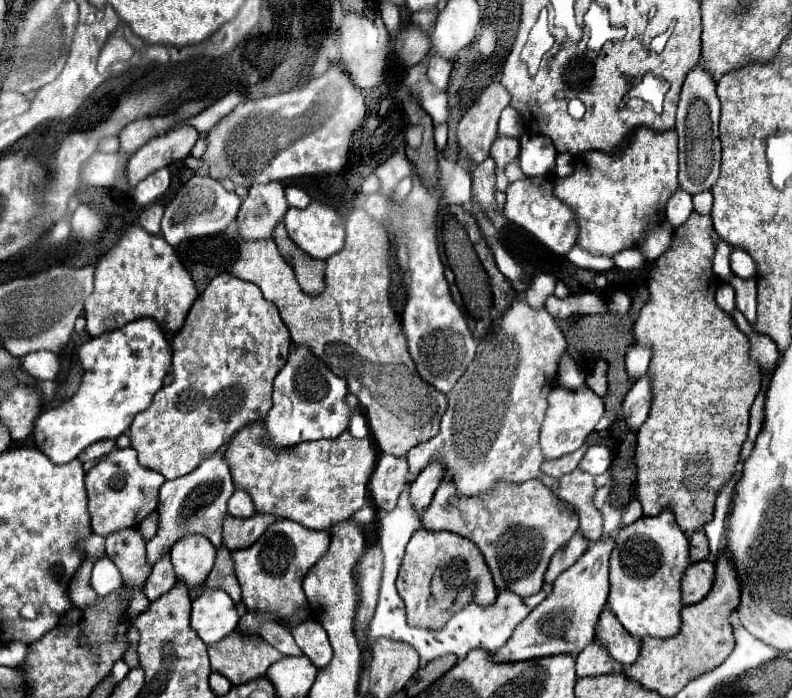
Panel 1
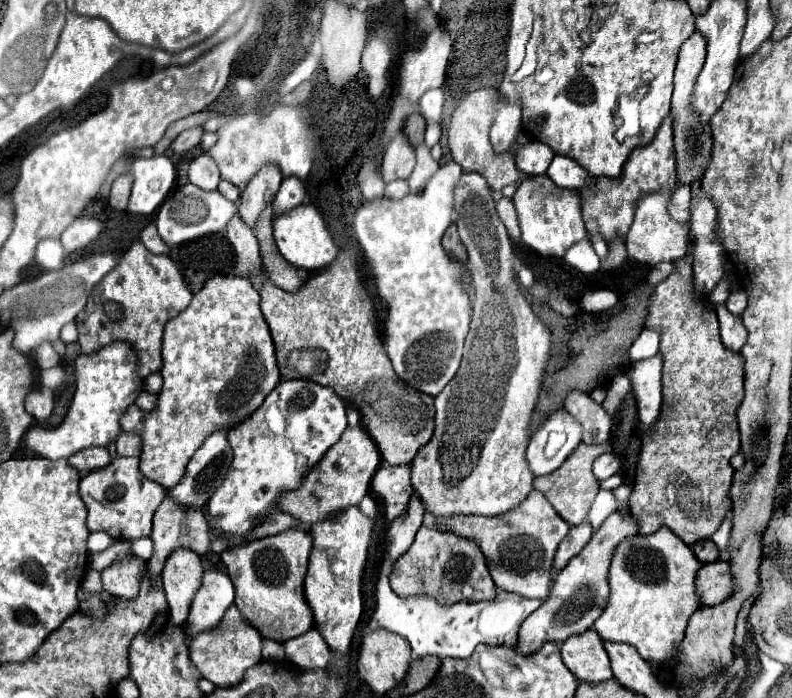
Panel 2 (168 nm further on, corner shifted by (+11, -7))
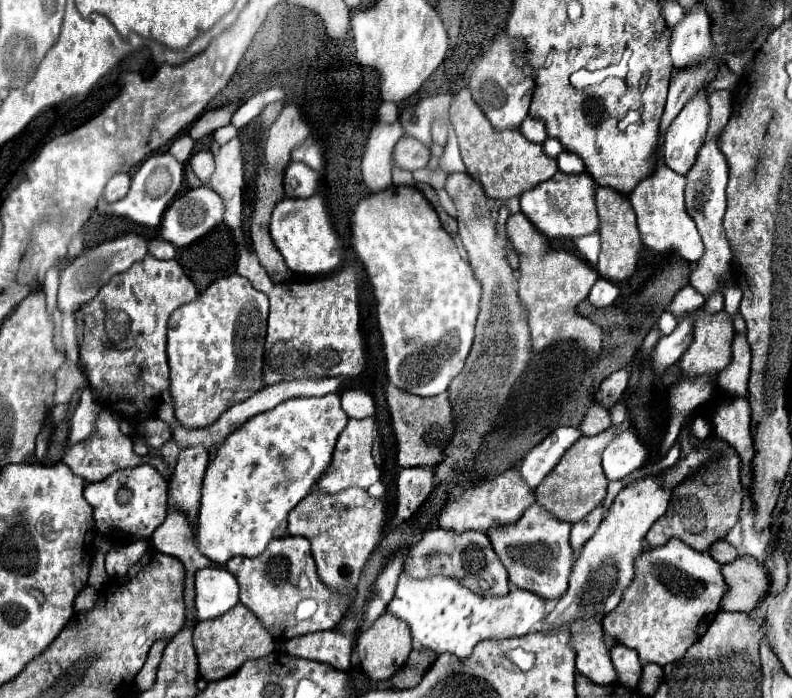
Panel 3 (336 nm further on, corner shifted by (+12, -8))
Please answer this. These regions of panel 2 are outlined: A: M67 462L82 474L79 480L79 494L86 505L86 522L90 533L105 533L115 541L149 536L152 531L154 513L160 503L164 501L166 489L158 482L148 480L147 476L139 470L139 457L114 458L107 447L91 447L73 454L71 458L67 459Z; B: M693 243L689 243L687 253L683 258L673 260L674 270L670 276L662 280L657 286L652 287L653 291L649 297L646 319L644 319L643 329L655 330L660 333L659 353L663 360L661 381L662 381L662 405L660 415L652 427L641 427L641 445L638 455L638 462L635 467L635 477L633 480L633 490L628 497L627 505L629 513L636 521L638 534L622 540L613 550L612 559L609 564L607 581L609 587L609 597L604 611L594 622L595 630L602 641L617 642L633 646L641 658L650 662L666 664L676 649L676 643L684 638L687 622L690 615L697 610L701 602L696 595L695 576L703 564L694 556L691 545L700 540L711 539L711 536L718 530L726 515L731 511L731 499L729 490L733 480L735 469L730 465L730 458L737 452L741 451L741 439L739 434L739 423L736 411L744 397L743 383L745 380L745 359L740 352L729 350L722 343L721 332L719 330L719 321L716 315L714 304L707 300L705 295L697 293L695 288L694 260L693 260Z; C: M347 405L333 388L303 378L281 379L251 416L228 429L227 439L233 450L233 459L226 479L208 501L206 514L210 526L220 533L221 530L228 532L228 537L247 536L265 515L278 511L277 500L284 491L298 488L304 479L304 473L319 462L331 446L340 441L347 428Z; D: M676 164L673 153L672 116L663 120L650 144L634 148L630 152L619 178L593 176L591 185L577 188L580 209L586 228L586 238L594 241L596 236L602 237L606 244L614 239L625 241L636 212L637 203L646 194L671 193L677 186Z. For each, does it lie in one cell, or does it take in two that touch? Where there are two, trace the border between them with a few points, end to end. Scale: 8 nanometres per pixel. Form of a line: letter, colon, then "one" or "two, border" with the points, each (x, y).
A: two, border (113, 457), (108, 465), (82, 474)
B: two, border (638, 533), (649, 534), (658, 527), (667, 525), (685, 543), (690, 545)
C: one
D: one

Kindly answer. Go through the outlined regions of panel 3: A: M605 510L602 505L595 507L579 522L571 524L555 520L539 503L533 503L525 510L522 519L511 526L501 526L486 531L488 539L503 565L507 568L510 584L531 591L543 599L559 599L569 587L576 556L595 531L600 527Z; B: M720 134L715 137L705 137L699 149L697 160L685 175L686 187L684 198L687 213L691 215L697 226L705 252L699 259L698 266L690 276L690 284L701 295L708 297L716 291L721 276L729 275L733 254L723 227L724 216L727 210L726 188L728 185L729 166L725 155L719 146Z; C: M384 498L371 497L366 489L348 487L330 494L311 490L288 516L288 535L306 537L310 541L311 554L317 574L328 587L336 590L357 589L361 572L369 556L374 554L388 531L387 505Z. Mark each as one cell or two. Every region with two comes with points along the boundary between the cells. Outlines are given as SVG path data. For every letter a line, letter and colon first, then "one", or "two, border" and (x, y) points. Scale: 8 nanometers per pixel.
A: two, border (572, 524), (569, 541), (570, 546), (577, 554)
B: one
C: one

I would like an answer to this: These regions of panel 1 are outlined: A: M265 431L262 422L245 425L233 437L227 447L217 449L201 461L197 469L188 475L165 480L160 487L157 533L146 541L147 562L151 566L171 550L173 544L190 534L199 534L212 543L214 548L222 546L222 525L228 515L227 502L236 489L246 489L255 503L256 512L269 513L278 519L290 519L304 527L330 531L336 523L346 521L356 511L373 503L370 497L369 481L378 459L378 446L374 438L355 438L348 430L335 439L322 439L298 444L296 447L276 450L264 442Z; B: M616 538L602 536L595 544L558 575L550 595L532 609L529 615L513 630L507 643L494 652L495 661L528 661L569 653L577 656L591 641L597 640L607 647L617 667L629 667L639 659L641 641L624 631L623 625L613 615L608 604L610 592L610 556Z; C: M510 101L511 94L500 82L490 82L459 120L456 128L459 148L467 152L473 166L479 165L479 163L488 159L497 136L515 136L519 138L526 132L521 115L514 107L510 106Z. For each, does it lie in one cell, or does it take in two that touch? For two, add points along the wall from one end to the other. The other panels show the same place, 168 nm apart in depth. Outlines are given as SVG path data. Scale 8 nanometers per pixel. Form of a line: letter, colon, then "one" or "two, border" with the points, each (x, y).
A: two, border (225, 448), (225, 458), (235, 487)
B: two, border (606, 604), (596, 622), (595, 639)
C: two, border (509, 106), (499, 115), (497, 124), (498, 135)

